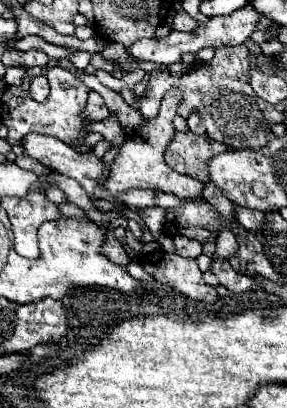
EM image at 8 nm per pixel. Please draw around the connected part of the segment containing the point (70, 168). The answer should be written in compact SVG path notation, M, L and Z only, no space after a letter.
M29 136L29 140L23 144L23 150L31 158L49 166L53 172L75 178L93 197L96 207L104 211L118 209L118 205L99 200L94 195L93 188L99 184L99 176L103 174L103 160L99 160L93 152L75 152L69 144L63 144L53 136Z

